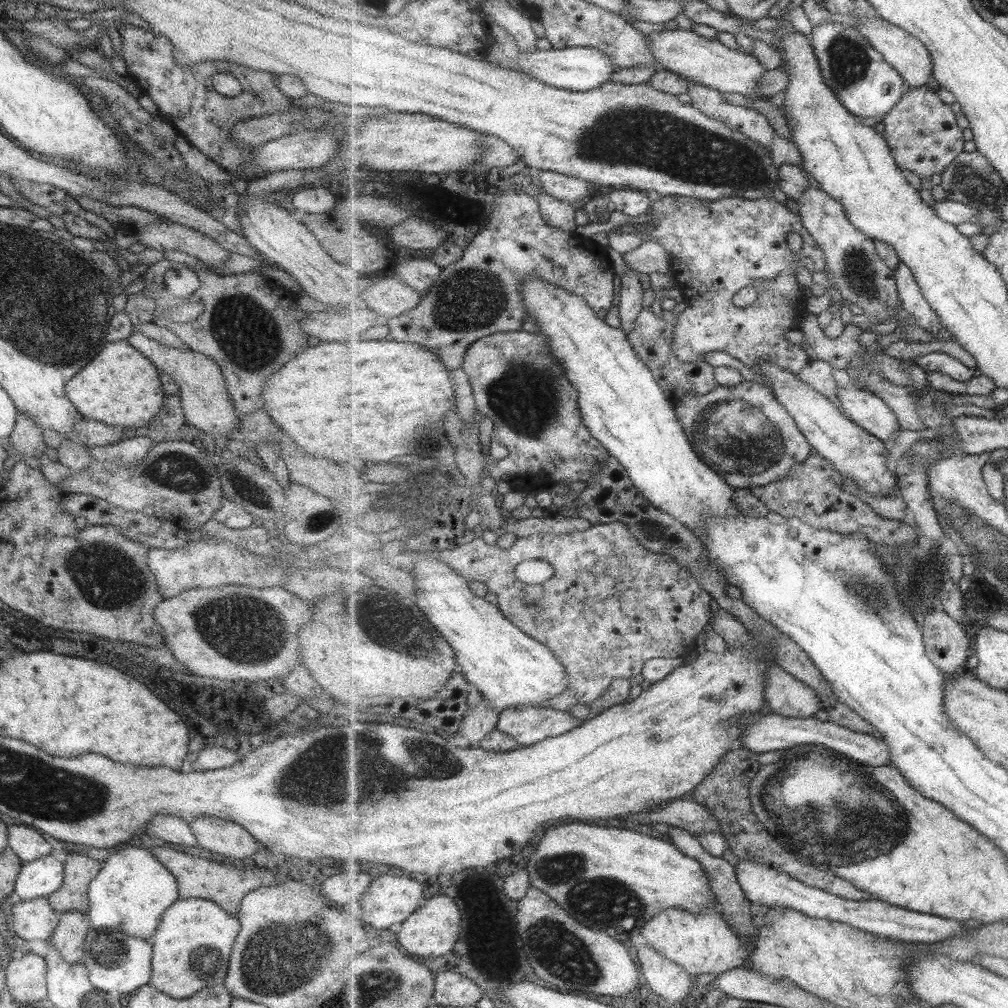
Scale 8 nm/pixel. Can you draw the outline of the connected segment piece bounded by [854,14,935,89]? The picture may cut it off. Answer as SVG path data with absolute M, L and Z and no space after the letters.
M854 14L854 17L859 19L861 25L856 27L864 33L864 38L868 38L872 42L872 46L884 54L887 62L894 65L896 70L907 80L907 84L911 89L921 86L928 86L935 78L935 62L932 60L932 54L926 44L916 38L912 33L900 28L897 24L892 24L880 14L878 16L865 16L865 14Z

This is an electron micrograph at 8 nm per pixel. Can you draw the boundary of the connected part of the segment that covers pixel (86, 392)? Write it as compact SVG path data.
M127 340L106 344L106 348L66 384L66 398L82 418L128 429L146 427L164 408L159 370Z

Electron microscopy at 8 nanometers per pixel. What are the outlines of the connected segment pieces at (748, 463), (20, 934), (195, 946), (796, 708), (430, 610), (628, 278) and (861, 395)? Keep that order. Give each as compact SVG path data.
M747 381L736 387L718 386L705 396L688 395L684 401L673 402L680 422L684 424L696 452L712 470L724 475L736 489L766 486L785 477L796 466L804 464L812 453L811 441L804 435L794 417L768 386Z
M46 897L32 901L14 900L13 930L17 937L25 942L30 940L48 941L52 939L61 915L59 911L52 909Z
M179 899L174 902L164 912L160 928L155 933L152 986L172 998L184 999L206 986L222 984L239 933L240 920L210 900Z
M771 660L771 669L767 672L766 700L772 712L792 718L812 718L823 709L823 700L817 690L802 682L798 677L784 670L776 660Z
M418 551L416 586L418 587L418 604L427 612L430 620L443 632L459 656L461 672L475 686L475 688L491 702L496 710L503 712L512 708L531 705L544 706L545 702L564 695L571 687L571 676L567 666L560 657L542 641L530 636L513 620L510 620L498 604L490 603L484 597L478 597L468 585L462 574L455 571L449 564L437 558L435 552Z
M628 266L628 273L622 278L622 293L620 306L620 316L622 328L626 334L637 327L638 319L644 310L644 288L642 288L642 280L640 280L639 270Z
M852 385L845 389L837 388L837 397L838 404L854 422L889 444L903 430L894 409L868 389L860 390Z

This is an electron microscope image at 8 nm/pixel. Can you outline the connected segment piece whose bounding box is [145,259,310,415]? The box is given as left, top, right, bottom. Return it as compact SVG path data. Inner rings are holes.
M164 260L160 266L152 266L156 272L150 280L148 272L147 288L157 305L152 322L168 328L182 339L191 350L201 352L215 360L222 369L226 379L226 388L232 400L232 406L239 413L250 415L264 408L261 392L266 382L276 374L286 362L290 362L296 354L304 352L308 344L309 334L303 329L303 320L309 316L302 311L293 298L294 292L278 286L276 281L261 272L243 272L237 275L222 275L208 269L198 270L200 287L188 298L175 297L168 293L162 284L162 276L166 270L180 266L173 260ZM204 301L204 311L194 320L174 321L169 312L175 306L186 302Z

